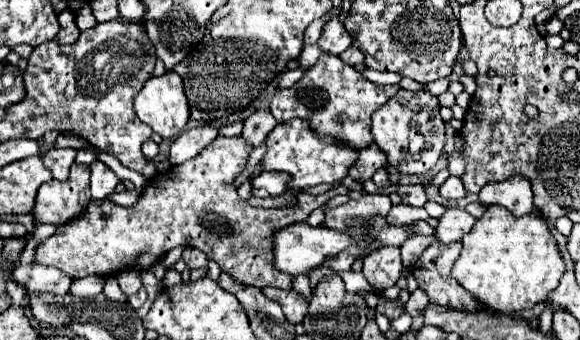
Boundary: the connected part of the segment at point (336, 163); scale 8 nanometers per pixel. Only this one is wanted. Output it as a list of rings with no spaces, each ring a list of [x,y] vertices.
[[[300,118],[288,120],[284,124],[276,124],[270,130],[270,134],[266,136],[266,146],[268,146],[268,150],[260,162],[262,168],[290,174],[288,188],[292,188],[292,190],[302,190],[308,186],[332,184],[336,180],[342,180],[348,174],[350,164],[356,160],[354,148],[342,148],[334,142],[334,138],[318,136],[316,132],[310,130],[308,122],[304,122]]]

